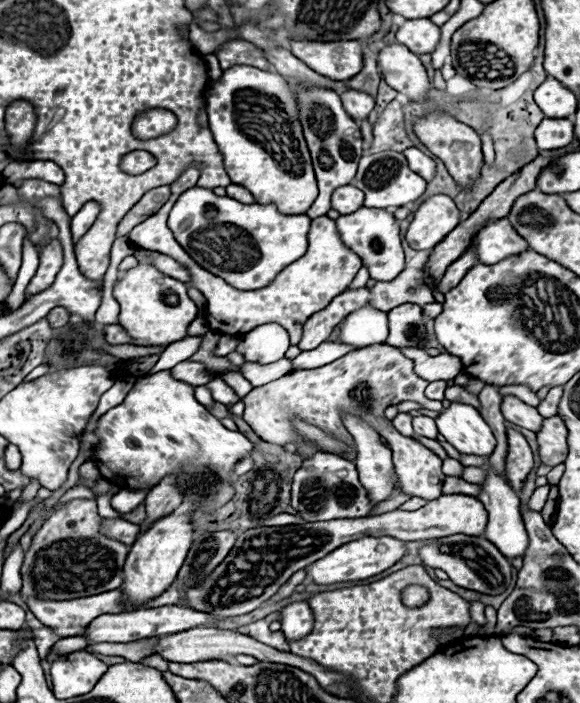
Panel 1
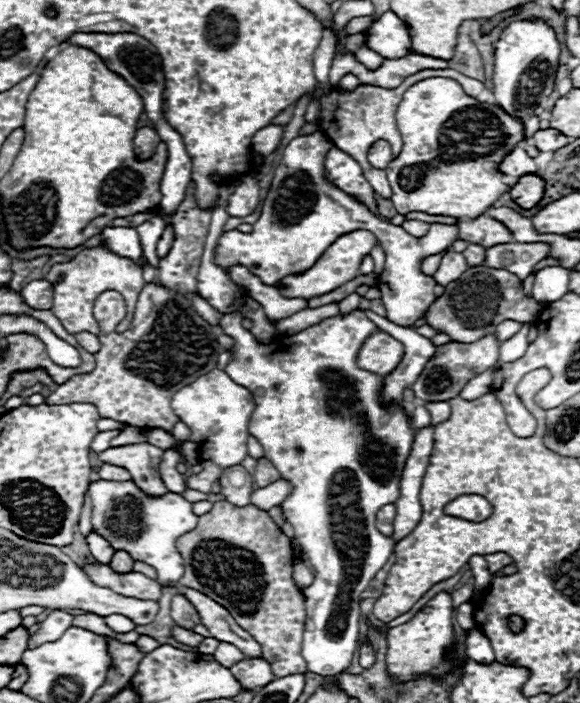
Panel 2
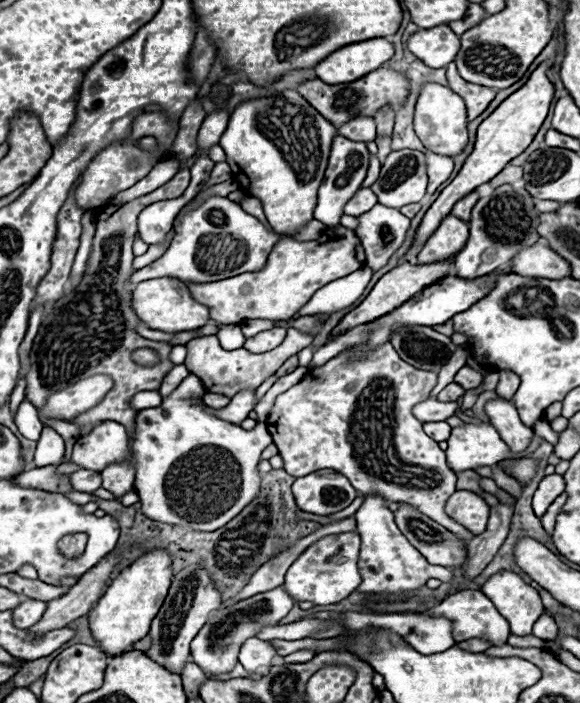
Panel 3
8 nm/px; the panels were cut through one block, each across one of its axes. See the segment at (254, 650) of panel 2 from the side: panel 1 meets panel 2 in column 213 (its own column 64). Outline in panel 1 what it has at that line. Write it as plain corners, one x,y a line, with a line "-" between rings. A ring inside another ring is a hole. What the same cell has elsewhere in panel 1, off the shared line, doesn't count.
102,592
78,600
28,598
26,606
44,626
60,634
60,638
78,636
100,614
124,612
124,608
120,608
120,592

